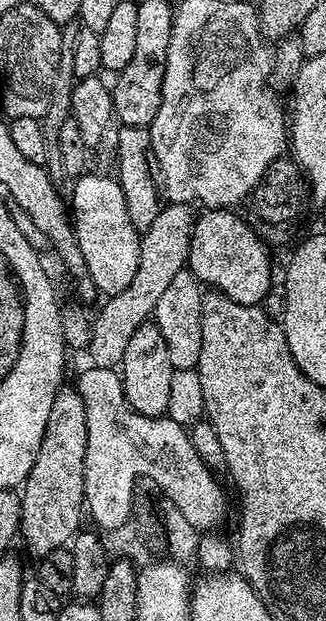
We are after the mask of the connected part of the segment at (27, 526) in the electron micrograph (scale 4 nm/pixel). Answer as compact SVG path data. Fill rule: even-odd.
M65 385L51 404L51 417L43 429L43 441L19 494L23 505L20 538L25 547L40 557L51 549L66 546L77 534L85 505L85 458L87 457L87 409L76 386Z

